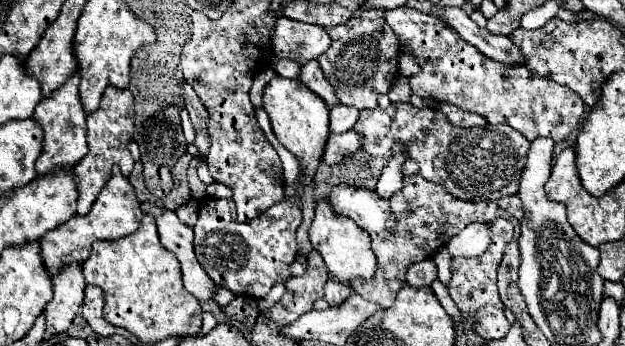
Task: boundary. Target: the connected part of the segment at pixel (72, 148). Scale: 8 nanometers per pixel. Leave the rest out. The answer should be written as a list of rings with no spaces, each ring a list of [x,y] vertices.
[[[73,74],[57,92],[53,92],[49,98],[43,98],[31,120],[35,120],[43,128],[43,150],[41,156],[35,162],[35,170],[39,176],[51,174],[57,166],[69,168],[81,162],[87,154],[87,142],[85,142],[85,110],[81,108],[79,96],[77,96],[77,84],[79,76]]]

